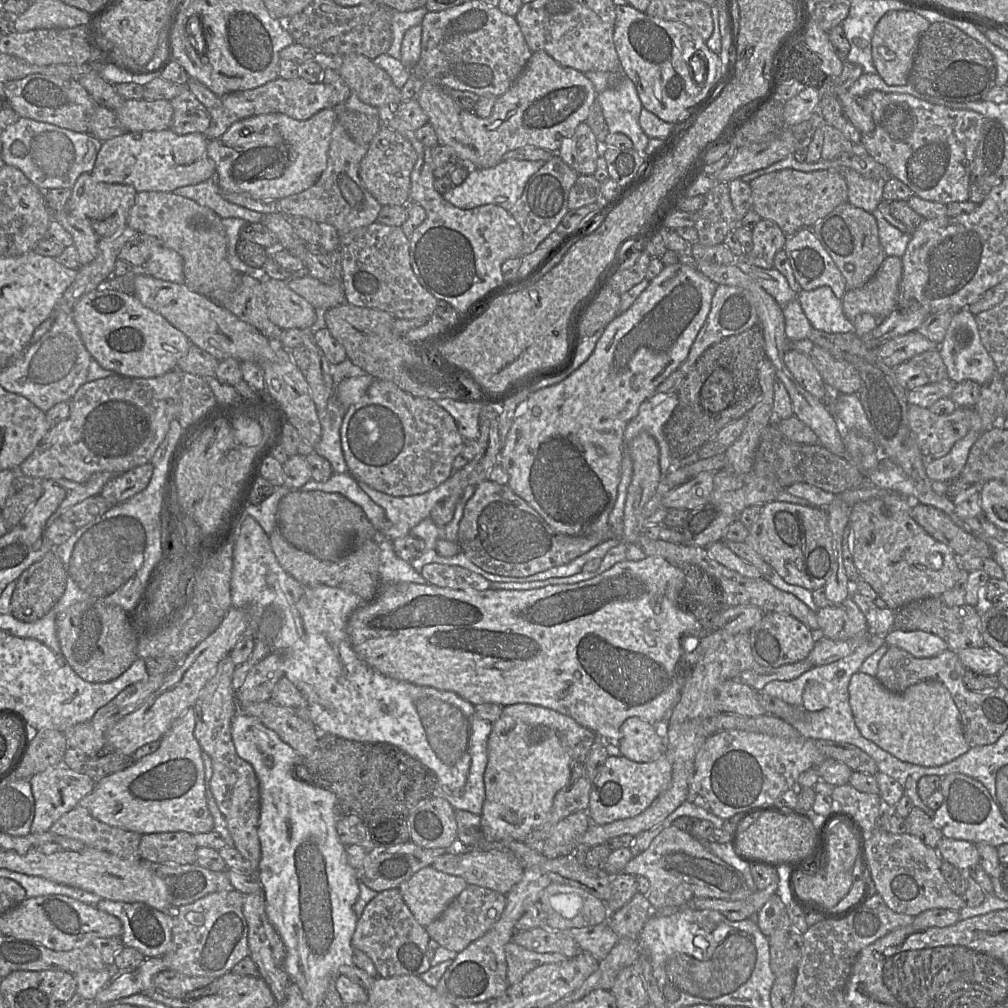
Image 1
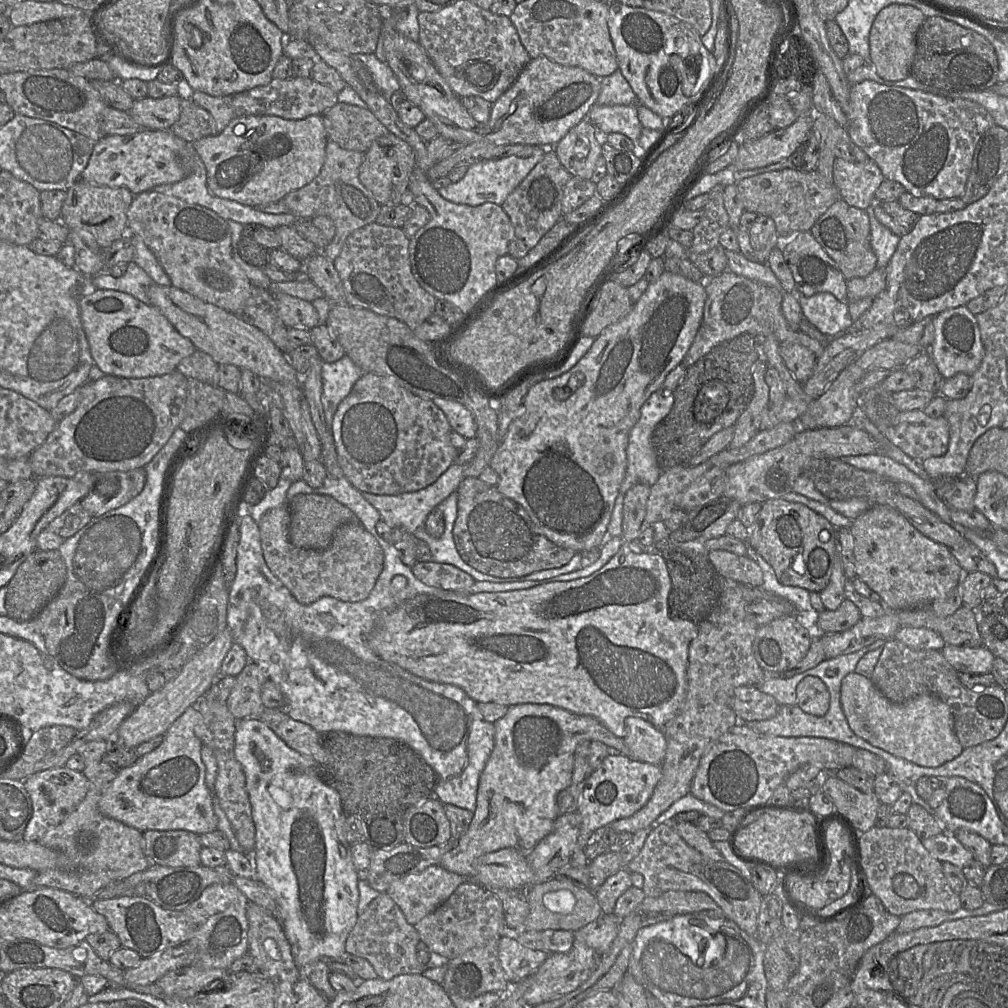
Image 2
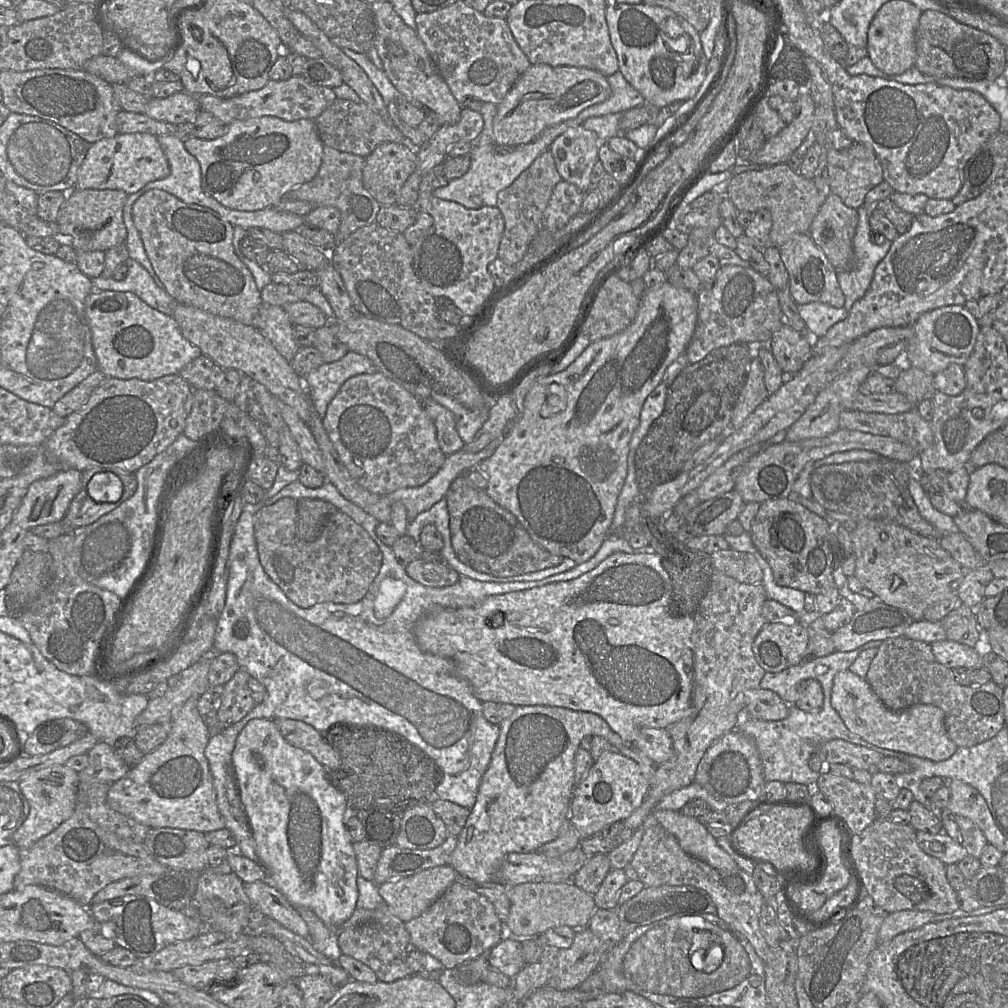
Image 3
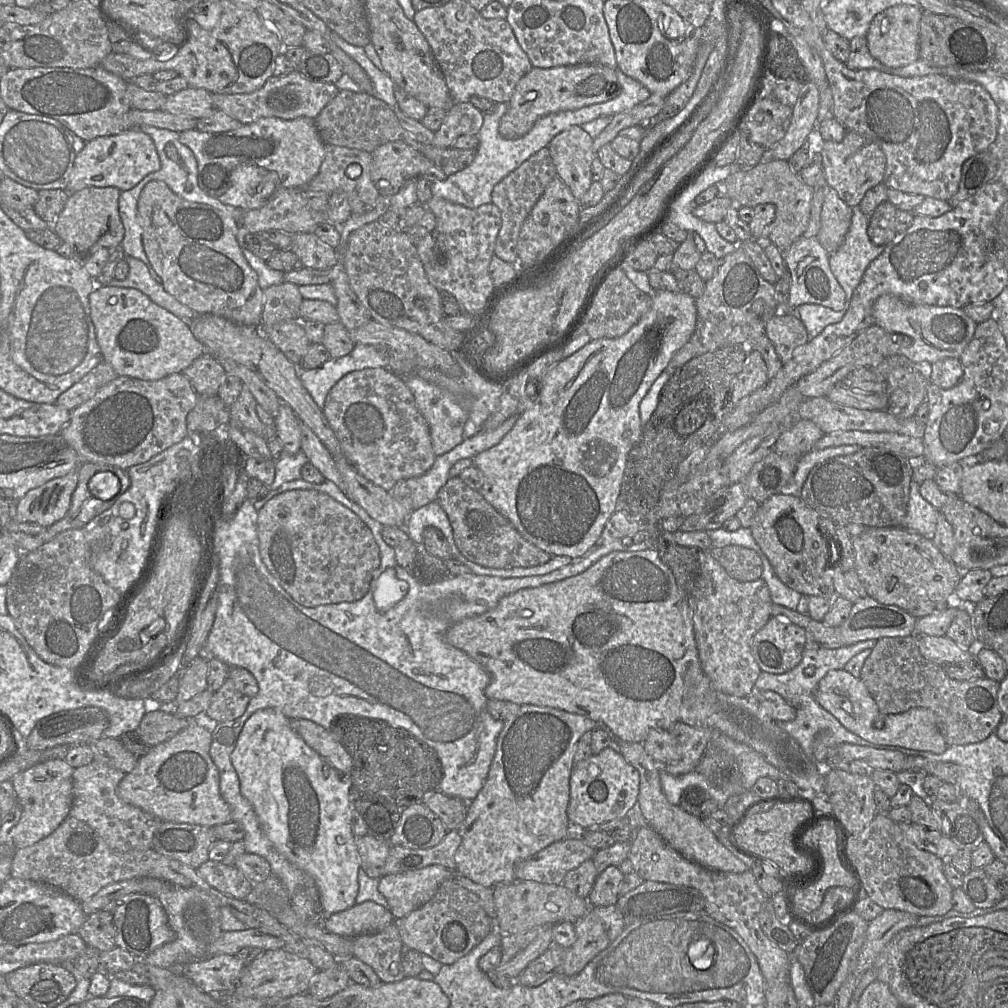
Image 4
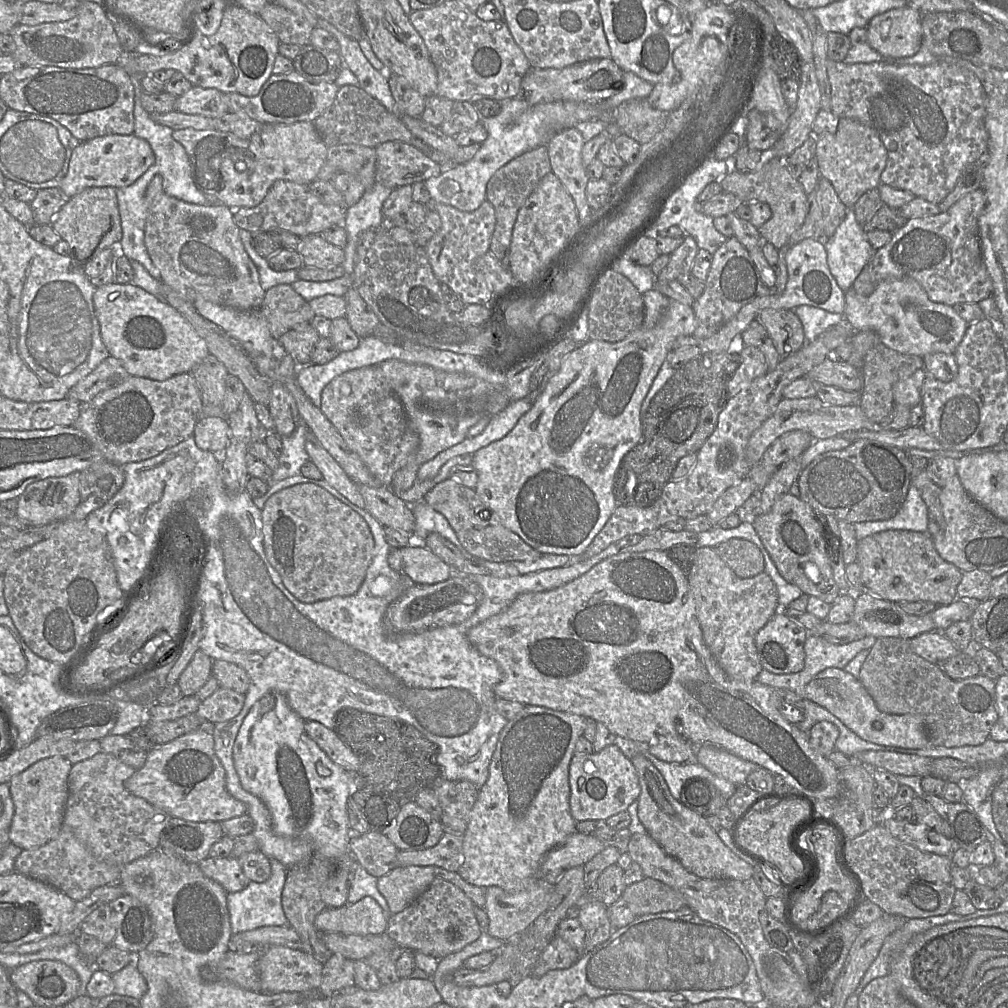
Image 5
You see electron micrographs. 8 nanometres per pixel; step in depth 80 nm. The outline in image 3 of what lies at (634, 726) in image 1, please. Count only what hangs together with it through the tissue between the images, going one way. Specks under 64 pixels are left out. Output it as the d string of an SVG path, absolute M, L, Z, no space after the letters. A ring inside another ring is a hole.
M643 727L634 742L656 765L668 761L675 753L667 729Z

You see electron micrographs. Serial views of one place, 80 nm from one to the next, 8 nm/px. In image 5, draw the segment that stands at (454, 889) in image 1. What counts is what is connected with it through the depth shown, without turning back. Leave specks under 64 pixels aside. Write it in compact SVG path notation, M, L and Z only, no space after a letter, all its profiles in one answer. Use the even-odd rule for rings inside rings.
M400 866L378 878L377 888L388 903L390 914L403 911L435 879L435 866Z

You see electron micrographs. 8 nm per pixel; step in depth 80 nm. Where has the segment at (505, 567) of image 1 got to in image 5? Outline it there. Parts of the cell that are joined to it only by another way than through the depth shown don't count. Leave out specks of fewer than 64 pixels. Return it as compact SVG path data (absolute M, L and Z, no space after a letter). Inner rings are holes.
M448 478L437 483L426 493L423 501L447 519L462 546L476 558L490 562L531 562L541 556L541 553L525 543L517 534L507 529L479 498L474 489L453 479Z

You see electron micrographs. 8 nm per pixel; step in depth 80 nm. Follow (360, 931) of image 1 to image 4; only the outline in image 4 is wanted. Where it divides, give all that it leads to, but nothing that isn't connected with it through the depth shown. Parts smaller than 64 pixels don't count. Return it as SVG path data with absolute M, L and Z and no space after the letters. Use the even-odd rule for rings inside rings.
M394 922L380 932L352 939L353 956L370 966L382 983L398 982L406 977L402 955L411 949L404 947Z

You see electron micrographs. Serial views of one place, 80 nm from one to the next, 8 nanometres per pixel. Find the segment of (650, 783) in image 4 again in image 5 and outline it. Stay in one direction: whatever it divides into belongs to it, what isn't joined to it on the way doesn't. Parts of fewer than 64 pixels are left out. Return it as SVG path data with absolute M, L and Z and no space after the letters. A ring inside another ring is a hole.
M643 755L631 758L641 788L638 797L638 816L647 833L670 856L689 872L707 879L746 880L753 876L753 867L730 850L709 826L704 816L676 800L659 772Z

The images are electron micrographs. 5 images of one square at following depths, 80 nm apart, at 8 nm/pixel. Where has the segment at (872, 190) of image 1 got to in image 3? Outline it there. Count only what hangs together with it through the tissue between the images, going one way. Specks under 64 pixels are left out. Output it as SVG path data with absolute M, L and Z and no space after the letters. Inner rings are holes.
M853 142L844 150L830 149L827 159L831 193L837 195L850 208L858 209L863 206L867 193L884 181L879 159L873 149L865 144Z

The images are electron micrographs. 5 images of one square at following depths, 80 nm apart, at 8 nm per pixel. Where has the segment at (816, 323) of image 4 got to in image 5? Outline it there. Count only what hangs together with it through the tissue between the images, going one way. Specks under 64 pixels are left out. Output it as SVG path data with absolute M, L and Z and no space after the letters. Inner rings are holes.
M801 305L795 308L805 334L805 345L815 341L827 329L839 324L844 314L831 313L810 305Z

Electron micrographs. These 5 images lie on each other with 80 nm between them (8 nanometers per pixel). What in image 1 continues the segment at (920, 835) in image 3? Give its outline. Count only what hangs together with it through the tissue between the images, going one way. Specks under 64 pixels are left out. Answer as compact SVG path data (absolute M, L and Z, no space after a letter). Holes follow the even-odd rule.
M943 837L936 850L942 860L947 860L961 871L968 871L979 864L979 853L975 844L969 841Z

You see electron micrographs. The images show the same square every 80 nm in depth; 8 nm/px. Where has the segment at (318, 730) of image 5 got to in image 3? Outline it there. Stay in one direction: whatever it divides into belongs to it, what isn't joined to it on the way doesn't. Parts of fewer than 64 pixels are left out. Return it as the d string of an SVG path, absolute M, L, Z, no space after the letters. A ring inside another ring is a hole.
M287 718L273 720L290 745L310 753L327 771L339 767L340 757L327 743L323 733L303 721Z

